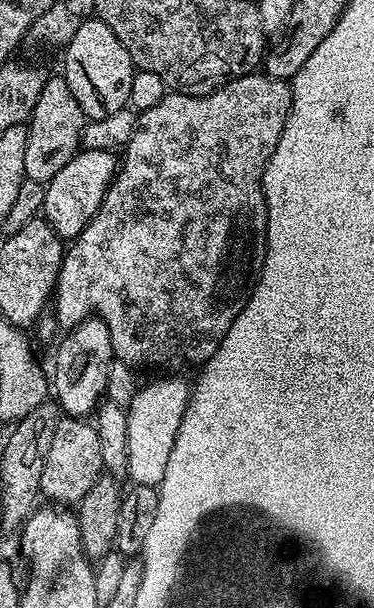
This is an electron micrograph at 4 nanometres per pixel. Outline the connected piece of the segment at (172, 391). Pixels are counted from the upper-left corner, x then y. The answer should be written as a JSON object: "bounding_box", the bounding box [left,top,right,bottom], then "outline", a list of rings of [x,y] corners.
{"bounding_box":[127,374,190,488],"outline":[[[165,374],[162,380],[153,380],[150,384],[142,383],[135,398],[129,403],[127,418],[127,466],[128,479],[139,486],[157,488],[167,474],[167,462],[183,422],[183,414],[189,405],[190,381],[185,381],[181,374]]]}

